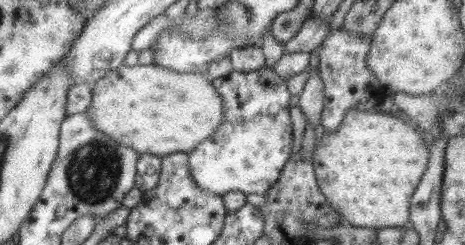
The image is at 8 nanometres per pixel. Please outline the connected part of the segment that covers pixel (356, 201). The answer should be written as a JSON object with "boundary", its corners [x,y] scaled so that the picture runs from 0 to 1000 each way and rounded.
{"boundary":[[[755,445],[723,543],[692,539],[667,665],[692,796],[751,918],[778,931],[877,918],[880,820],[916,698],[920,604],[899,539],[826,457]]]}

